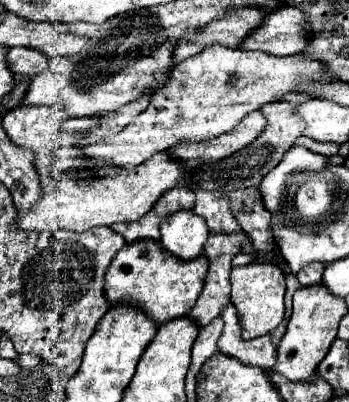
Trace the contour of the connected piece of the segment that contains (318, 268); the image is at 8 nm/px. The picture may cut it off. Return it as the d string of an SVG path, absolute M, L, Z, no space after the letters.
M305 264L305 268L301 268L301 272L297 274L297 280L301 286L311 286L311 284L317 284L321 278L323 278L323 270L325 270L325 264Z

